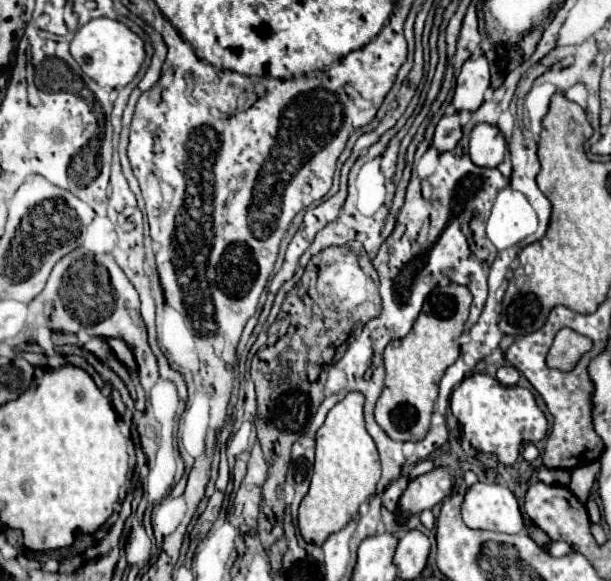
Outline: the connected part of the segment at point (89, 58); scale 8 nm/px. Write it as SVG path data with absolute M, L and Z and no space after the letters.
M95 18L75 32L71 40L71 56L81 66L81 70L99 86L117 88L127 86L137 76L145 58L145 48L143 40L133 34L125 24L111 18Z

